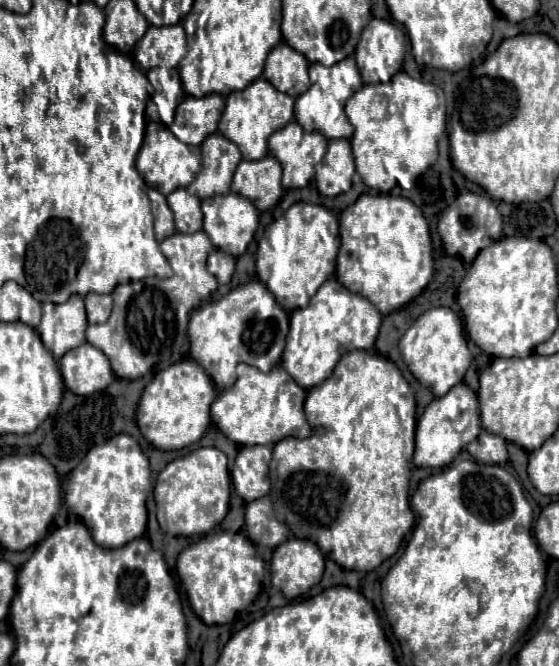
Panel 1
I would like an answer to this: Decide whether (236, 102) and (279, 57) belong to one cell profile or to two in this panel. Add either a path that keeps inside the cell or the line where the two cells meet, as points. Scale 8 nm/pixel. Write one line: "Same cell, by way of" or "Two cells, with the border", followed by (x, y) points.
Two cells, with the border (262, 76), (267, 81), (270, 81), (271, 85), (281, 91), (281, 93), (287, 93), (287, 95), (296, 98)

